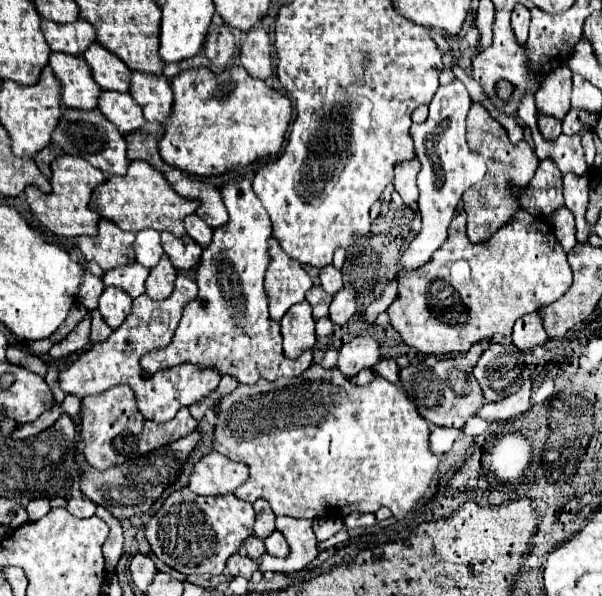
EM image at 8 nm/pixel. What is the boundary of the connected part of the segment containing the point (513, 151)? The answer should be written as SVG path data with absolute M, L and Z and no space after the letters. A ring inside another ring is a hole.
M477 101L469 109L465 129L465 141L469 143L471 151L479 153L485 159L485 165L489 165L483 179L471 185L471 189L466 189L461 197L467 213L467 235L471 243L479 243L493 235L519 209L517 199L513 199L509 193L509 183L527 185L539 165L539 159L527 141L519 141L517 145L511 143L507 129L497 119L493 119L489 111Z

